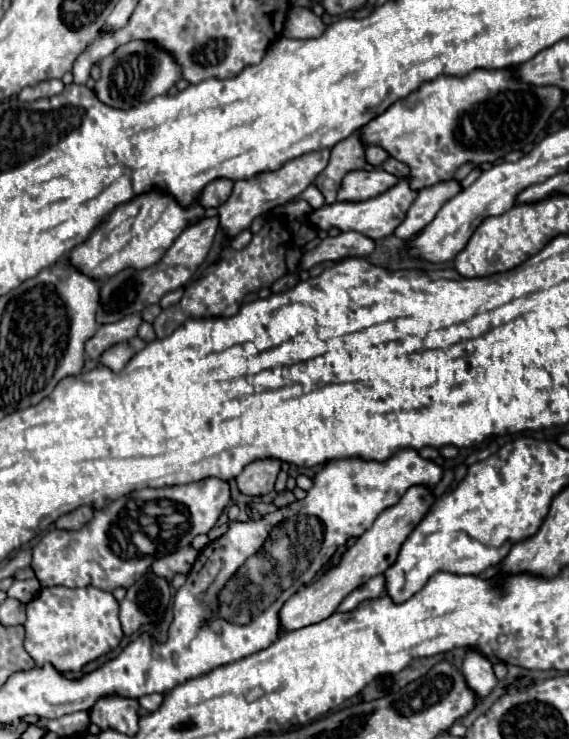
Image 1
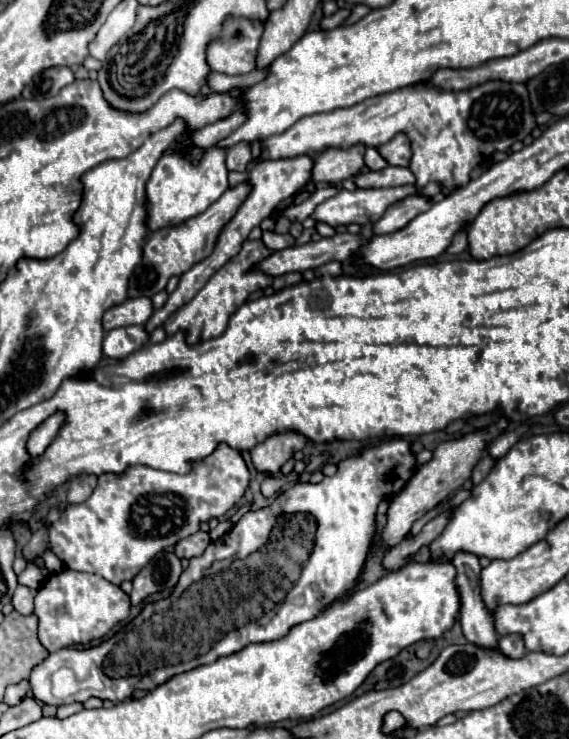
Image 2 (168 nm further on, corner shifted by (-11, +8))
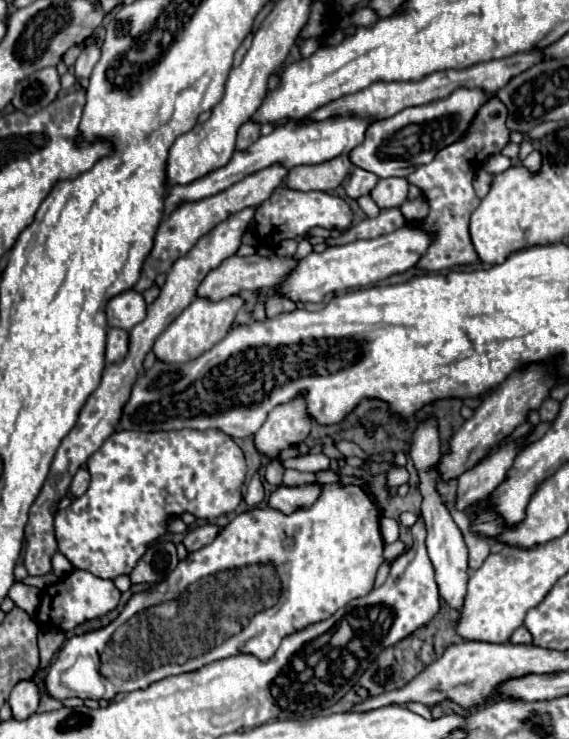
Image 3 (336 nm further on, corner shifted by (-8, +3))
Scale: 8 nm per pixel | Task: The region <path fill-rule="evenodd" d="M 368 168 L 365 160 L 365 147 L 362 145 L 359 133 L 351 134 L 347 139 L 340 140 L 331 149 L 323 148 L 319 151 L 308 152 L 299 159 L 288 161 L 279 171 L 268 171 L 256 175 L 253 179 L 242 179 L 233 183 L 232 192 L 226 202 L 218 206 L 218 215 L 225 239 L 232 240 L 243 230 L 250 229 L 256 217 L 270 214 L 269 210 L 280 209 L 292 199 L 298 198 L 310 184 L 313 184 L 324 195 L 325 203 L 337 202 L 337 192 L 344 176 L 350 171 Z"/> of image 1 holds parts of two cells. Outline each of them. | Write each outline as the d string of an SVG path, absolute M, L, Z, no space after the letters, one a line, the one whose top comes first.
M359 133L351 134L347 139L340 140L330 149L328 165L314 179L314 185L324 195L325 203L337 202L337 192L344 176L350 171L368 168L365 160L365 147Z
M323 148L319 151L308 152L299 156L299 159L288 161L279 171L268 171L256 175L253 179L242 179L233 183L232 192L226 202L218 206L218 215L221 229L225 239L232 240L243 230L250 229L250 225L256 217L262 214L270 214L269 210L280 209L292 199L298 198L310 184L314 183L316 176L326 168L330 158L330 149Z

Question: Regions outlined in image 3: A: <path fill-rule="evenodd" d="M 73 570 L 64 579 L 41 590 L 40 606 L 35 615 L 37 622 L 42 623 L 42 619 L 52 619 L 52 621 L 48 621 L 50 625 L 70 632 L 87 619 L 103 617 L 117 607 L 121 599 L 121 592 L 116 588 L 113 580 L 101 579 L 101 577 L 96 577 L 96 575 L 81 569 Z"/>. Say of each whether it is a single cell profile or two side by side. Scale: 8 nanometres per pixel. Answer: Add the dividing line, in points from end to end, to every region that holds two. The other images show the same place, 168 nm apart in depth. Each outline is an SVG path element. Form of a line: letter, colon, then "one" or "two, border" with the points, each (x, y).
A: one

